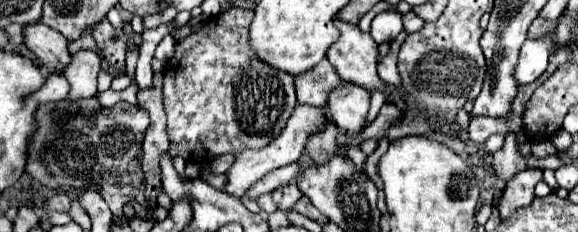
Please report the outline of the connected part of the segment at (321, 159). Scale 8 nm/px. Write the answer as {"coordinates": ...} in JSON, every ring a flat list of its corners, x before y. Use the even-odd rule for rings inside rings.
{"coordinates":[[326,114,326,122,324,122,322,132,312,134,306,142,306,152,310,154,314,164,324,164,328,160,328,156,332,156,338,150,338,146,336,146,338,132,340,132,338,126]]}

